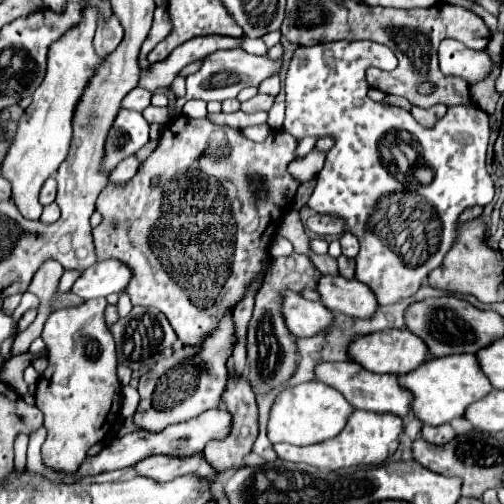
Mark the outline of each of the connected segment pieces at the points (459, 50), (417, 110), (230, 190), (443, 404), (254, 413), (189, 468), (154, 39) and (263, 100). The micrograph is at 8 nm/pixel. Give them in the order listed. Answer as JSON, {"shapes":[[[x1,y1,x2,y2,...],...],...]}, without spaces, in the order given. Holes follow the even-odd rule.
{"shapes":[[[443,39,439,45,439,67,443,75,455,75,469,85,483,81,493,71,493,57,485,51,471,51,455,39]],[[435,105,435,107,429,107,429,109,423,109,423,107,413,107,411,109,411,115,417,119,417,123,421,123,423,127,433,127,443,115,445,115,447,107,443,105]],[[185,115,173,117,171,121,165,123,165,127,161,131,161,141,159,141,157,149,147,157,147,161,141,165,141,169,137,171,137,175,125,187,113,187,113,185,109,185,109,187,105,187,99,193,97,211,103,215,103,223,99,223,93,229,93,239,95,239,95,249,97,249,99,261,101,259,115,257,115,259,127,263,133,269,133,279,131,279,131,283,125,289,125,293,131,297,131,303,133,305,143,305,143,307,155,307,155,309,159,309,169,319,169,323,175,329,175,333,177,333,177,337,179,337,181,343,201,345,203,339,217,325,217,321,223,317,223,313,227,309,233,309,237,305,237,301,245,295,245,289,247,289,249,281,259,273,261,261,269,255,269,243,275,237,275,231,277,231,277,227,279,227,279,223,281,223,281,219,285,215,283,209,289,207,289,203,293,201,295,191,299,187,299,183,287,173,287,163,291,163,295,159,295,147,297,147,297,139,289,137,283,131,273,131,267,141,255,143,255,141,249,141,247,137,243,137,241,129,233,129,233,127,223,127,223,125,217,125,217,123,209,123,207,117,205,119,191,119,191,117,185,117],[155,175,159,175,161,181,153,189,151,187,151,179],[245,175,259,177,259,181,261,181,259,195,255,195,255,187,251,187,251,183,245,183,245,179,243,179]],[[447,355,443,359,431,359,423,363,419,369,411,371,409,375,401,375,399,383,413,391,415,401,413,401,413,413,419,417,425,425,443,425,451,423,453,419,463,417,463,411,487,397,491,393,491,381,483,371,479,371,479,359,475,355]],[[245,377,241,379,229,379,225,393,223,393,223,401,227,405,227,411,231,411,233,415,233,431,227,439,223,441,211,441,205,447,205,459,207,463,215,469,215,471,235,471,237,467,245,467,245,455,251,453,253,443,259,435,259,411,257,411,257,403,255,403,255,395,249,387,249,383,245,381]],[[203,453,189,455,187,459,175,459,175,455,151,455,135,465,139,475,151,477,155,481,171,481,179,475,197,473,199,463,203,459]],[[157,7,157,9,155,9,153,27,151,27,151,31,149,31,149,35,147,35,145,43,143,43,143,47,141,47,141,55,139,55,139,63,141,63,141,67,147,67,147,65,149,65,149,63,145,61,147,51,151,51,151,49,153,49,153,47,167,35,169,29,171,29,171,25,169,25,167,9,165,9,165,7]],[[257,93,253,99,241,103,241,111,245,111,245,113,253,113,253,111,269,111,273,103,275,103,275,97,273,97,273,95]]]}

